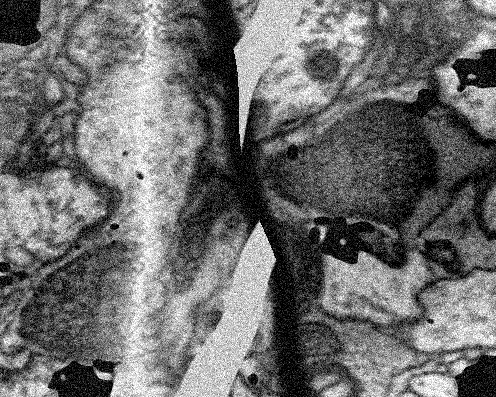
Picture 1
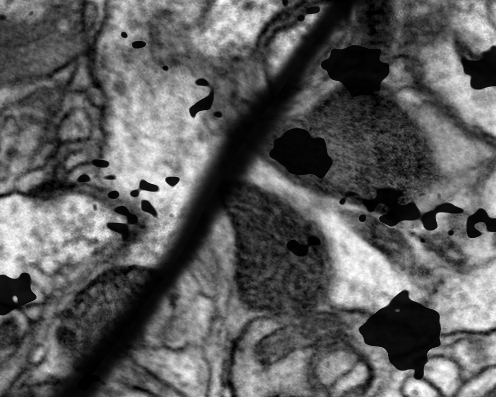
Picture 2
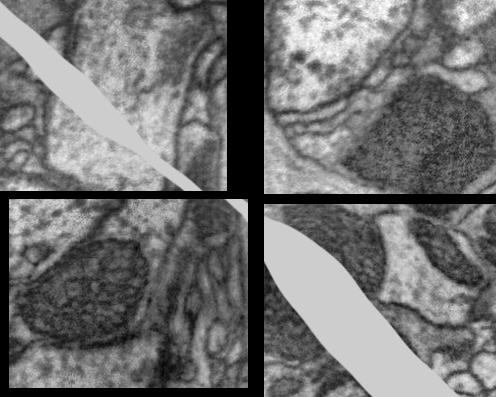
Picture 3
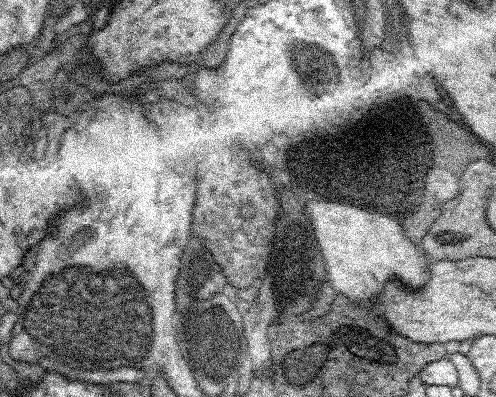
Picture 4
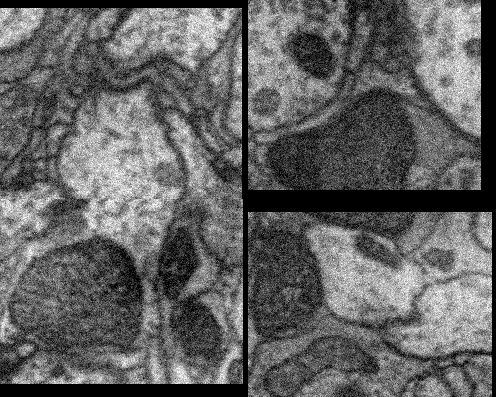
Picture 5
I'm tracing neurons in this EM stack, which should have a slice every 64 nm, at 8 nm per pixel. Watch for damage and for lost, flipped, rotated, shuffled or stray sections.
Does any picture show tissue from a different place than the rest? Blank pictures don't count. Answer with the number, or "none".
none

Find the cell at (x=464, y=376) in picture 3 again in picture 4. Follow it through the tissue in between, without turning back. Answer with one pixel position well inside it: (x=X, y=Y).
(x=439, y=394)

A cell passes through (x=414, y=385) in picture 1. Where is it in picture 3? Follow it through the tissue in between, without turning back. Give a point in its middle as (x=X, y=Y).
(x=488, y=367)

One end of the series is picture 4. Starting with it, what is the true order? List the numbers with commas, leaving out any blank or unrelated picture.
4, 5, 1, 2, 3

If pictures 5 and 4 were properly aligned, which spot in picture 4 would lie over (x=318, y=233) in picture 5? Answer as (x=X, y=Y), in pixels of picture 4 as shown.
(x=331, y=218)

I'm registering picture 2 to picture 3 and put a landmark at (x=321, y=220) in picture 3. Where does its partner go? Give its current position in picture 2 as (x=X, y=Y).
(x=260, y=211)

